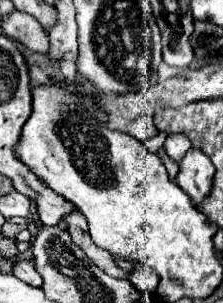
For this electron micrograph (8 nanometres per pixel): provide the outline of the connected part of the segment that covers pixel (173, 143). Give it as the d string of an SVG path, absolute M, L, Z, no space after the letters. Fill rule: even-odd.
M169 134L167 140L165 140L165 150L167 150L167 156L173 158L175 162L179 162L185 152L191 148L191 142L187 136L181 136L181 134Z

